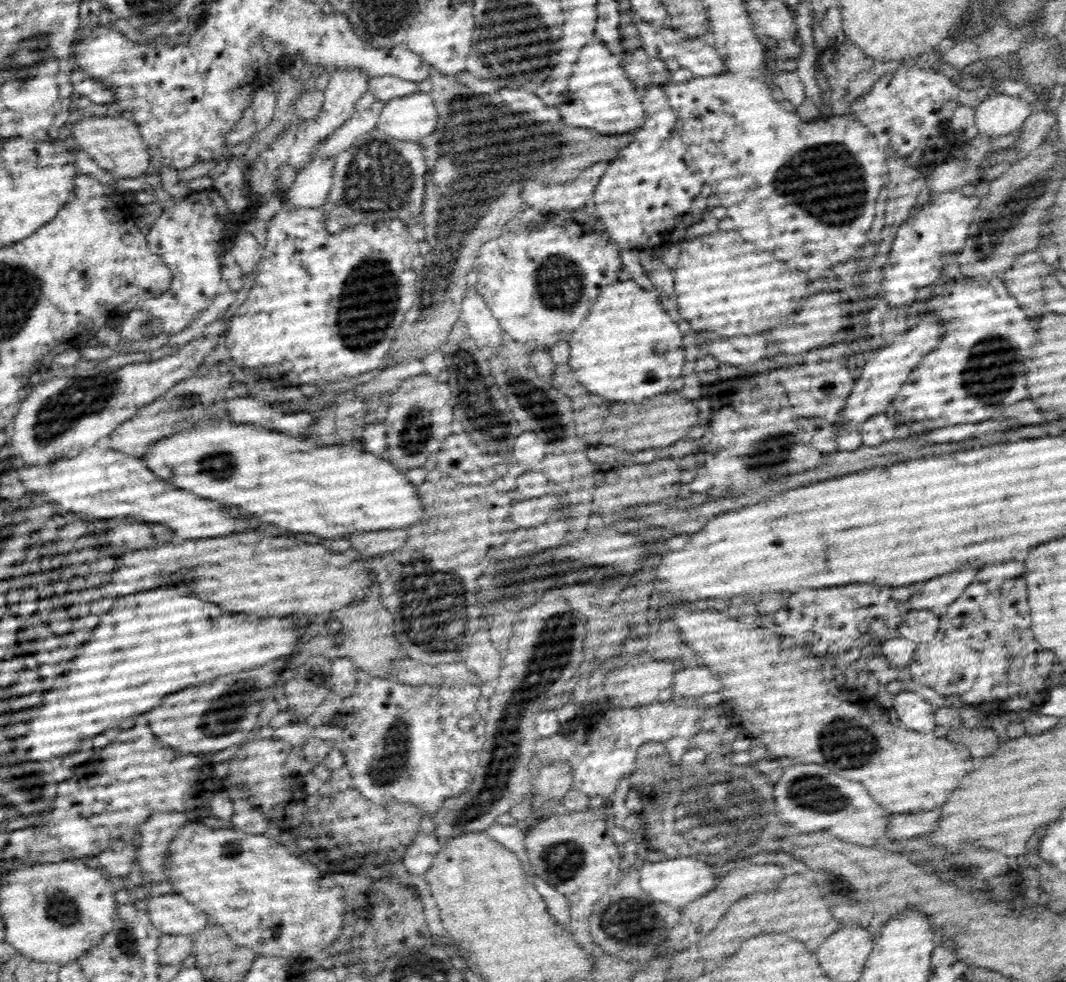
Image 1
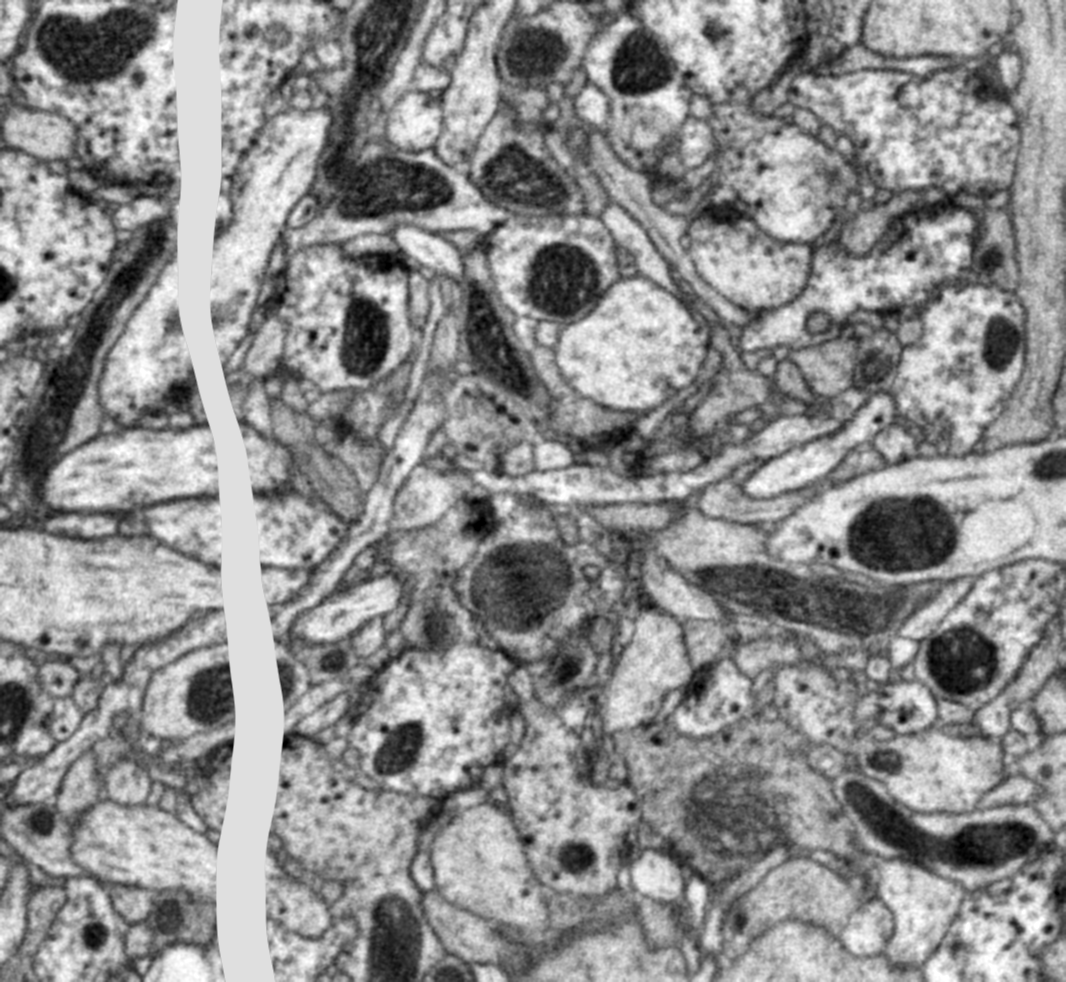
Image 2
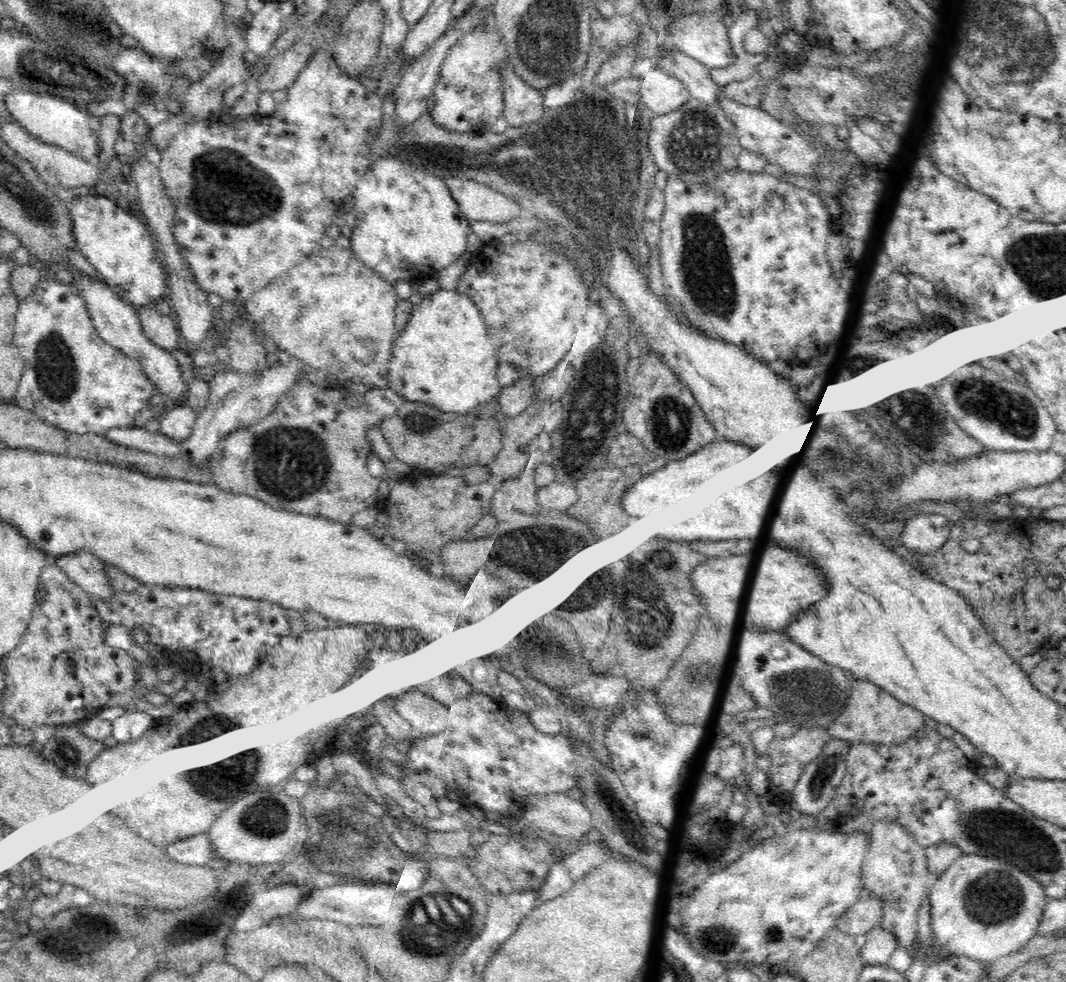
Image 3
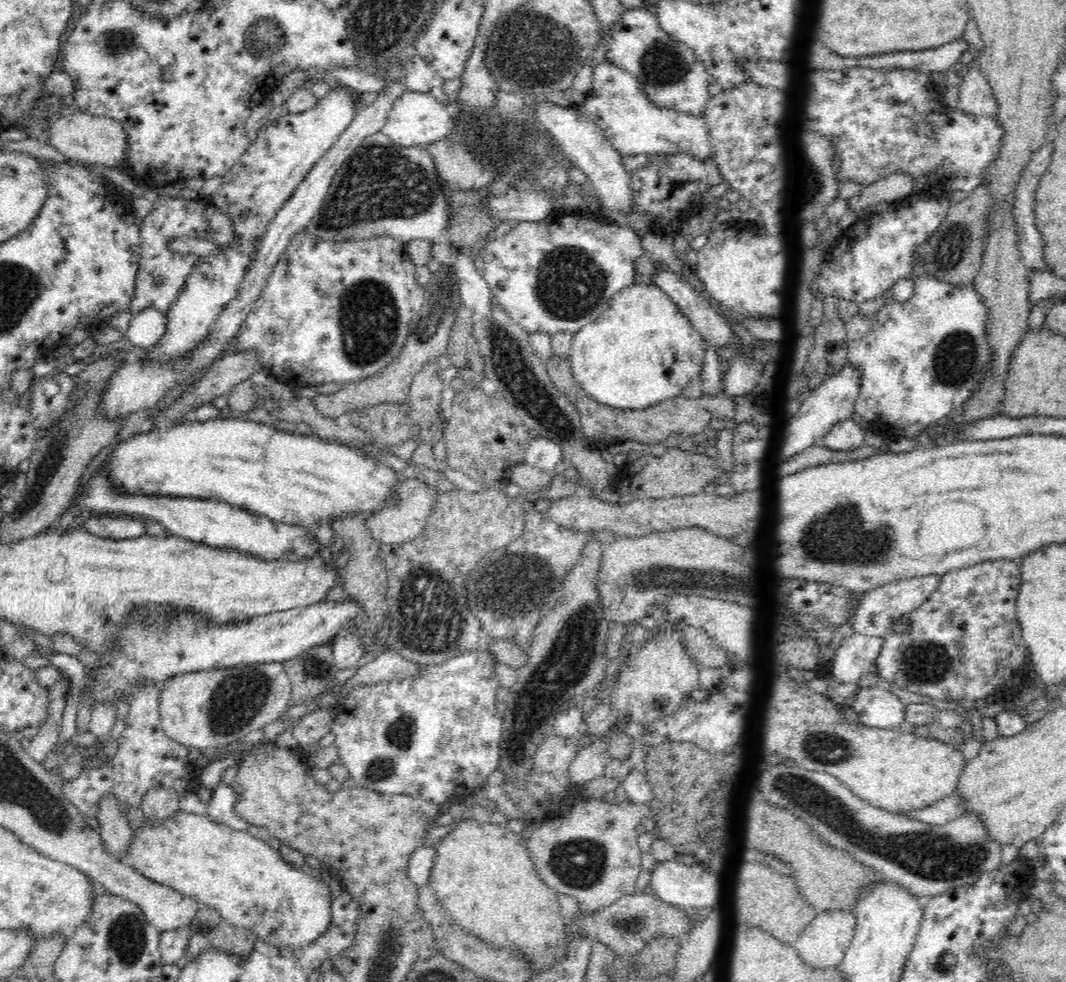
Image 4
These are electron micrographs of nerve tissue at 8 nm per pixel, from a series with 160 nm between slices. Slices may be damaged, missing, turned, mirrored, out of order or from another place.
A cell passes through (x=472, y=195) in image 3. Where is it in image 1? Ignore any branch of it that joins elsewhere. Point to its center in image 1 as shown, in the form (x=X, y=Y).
(x=573, y=195)

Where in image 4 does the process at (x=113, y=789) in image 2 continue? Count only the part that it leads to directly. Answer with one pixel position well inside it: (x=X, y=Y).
(x=158, y=803)

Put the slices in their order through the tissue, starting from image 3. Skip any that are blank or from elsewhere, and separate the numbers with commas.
3, 1, 4, 2

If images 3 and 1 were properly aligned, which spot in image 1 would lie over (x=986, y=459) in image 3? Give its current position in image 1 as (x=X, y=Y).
(x=83, y=463)

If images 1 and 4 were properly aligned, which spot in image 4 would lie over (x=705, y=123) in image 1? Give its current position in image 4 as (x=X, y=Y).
(x=741, y=126)

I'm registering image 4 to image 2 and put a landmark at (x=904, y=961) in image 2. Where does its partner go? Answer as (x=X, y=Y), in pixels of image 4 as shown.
(x=865, y=962)

